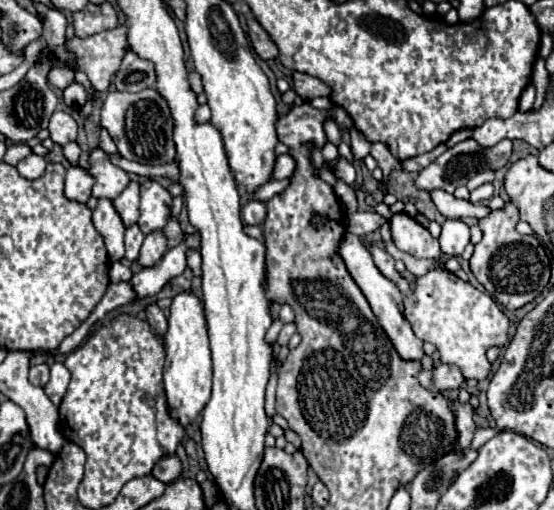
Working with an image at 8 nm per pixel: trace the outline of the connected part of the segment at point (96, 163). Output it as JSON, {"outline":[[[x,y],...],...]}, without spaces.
{"outline":[[[97,147],[95,151],[91,151],[89,161],[91,161],[89,171],[97,179],[97,183],[93,185],[93,197],[115,199],[131,183],[131,177],[123,169],[115,167],[103,149]]]}

